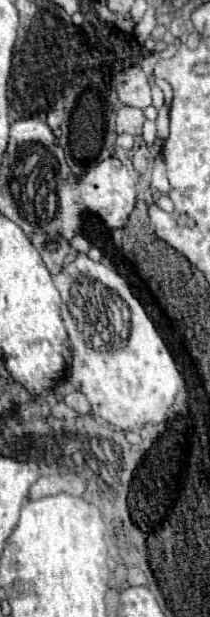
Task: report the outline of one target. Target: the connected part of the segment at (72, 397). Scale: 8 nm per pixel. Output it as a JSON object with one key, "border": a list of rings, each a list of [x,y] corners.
{"border":[[[73,391],[73,393],[65,395],[63,401],[67,403],[67,407],[71,407],[71,409],[77,411],[77,413],[87,413],[87,411],[89,411],[89,403],[87,403],[85,395],[79,393],[79,391]]]}

